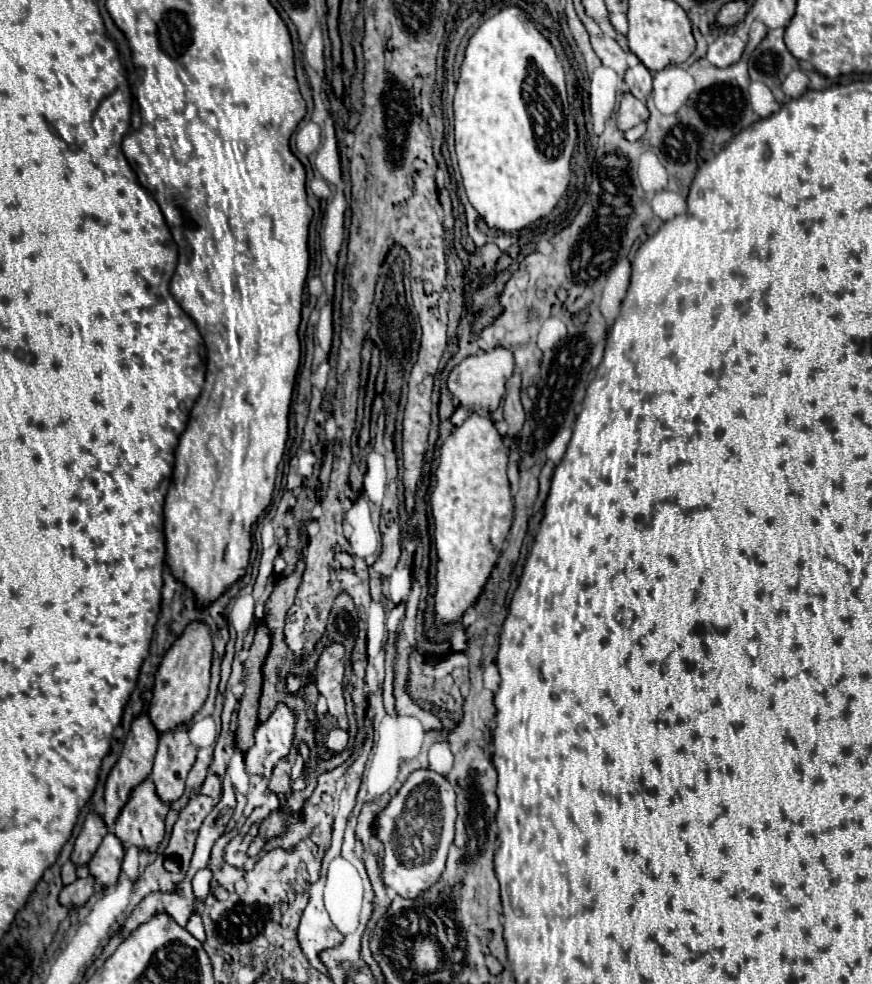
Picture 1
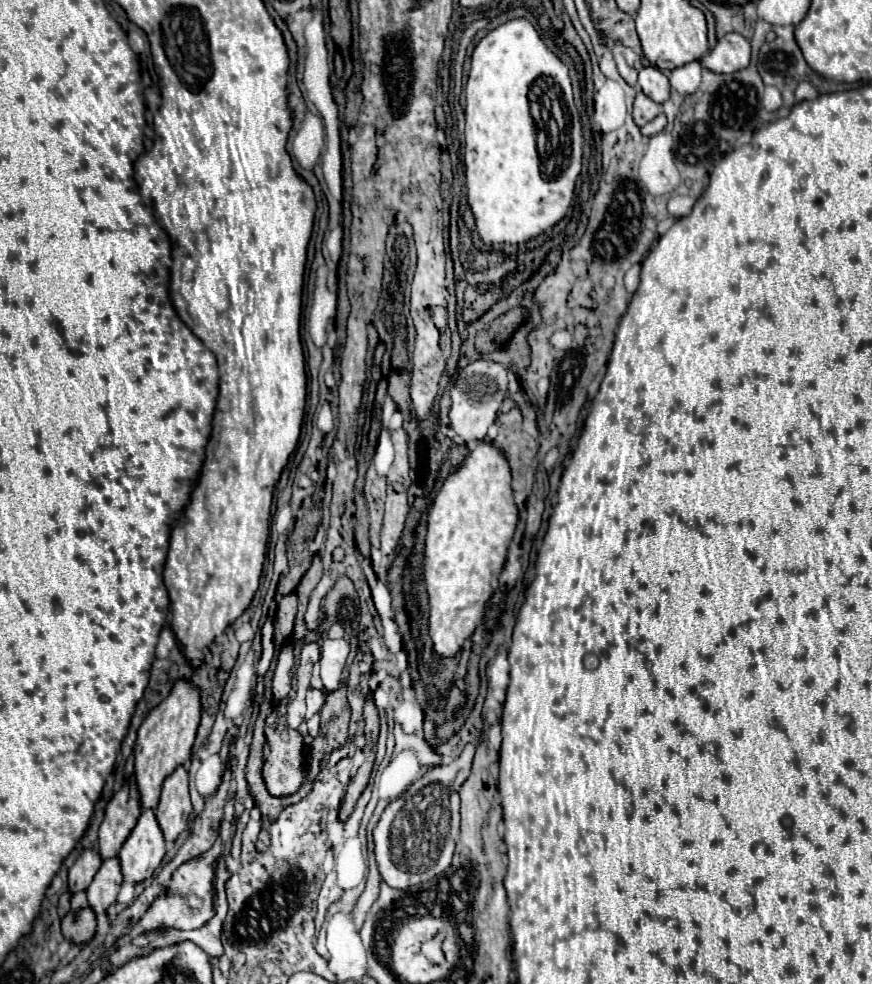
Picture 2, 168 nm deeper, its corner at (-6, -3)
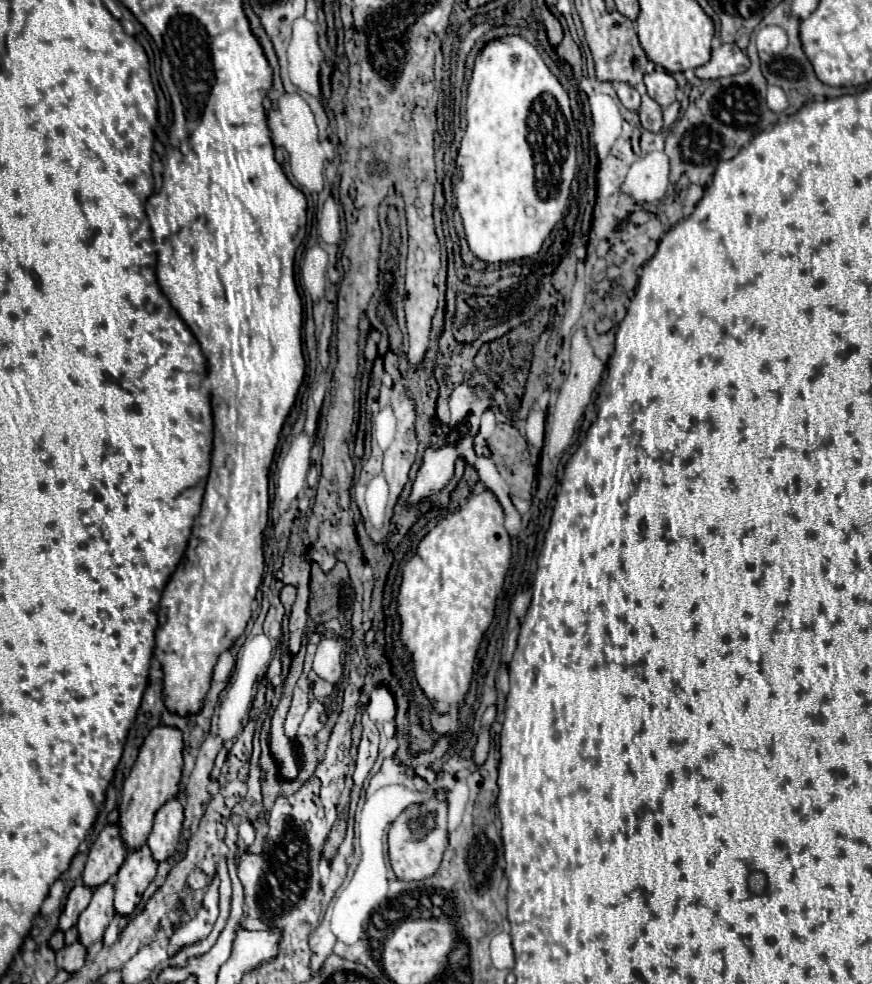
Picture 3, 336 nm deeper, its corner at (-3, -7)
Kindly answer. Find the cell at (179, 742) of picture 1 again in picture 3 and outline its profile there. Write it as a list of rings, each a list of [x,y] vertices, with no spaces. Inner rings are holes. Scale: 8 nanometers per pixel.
[[[172,798],[168,804],[164,804],[158,810],[154,828],[148,838],[148,848],[156,862],[164,862],[174,854],[182,832],[182,820],[184,820],[184,812],[176,798]]]

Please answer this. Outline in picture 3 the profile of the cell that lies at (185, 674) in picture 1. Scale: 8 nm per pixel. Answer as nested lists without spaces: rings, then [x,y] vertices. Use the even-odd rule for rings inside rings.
[[[156,726],[144,740],[138,760],[132,766],[130,776],[124,780],[118,828],[122,842],[128,850],[138,850],[146,844],[154,824],[156,812],[178,794],[178,782],[182,776],[182,734],[178,728]]]

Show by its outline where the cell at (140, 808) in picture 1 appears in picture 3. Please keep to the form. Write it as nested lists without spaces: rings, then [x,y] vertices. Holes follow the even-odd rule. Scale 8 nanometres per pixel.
[[[148,846],[138,848],[138,852],[128,852],[122,868],[114,878],[114,908],[122,916],[130,916],[144,890],[156,876],[156,862],[150,856]]]

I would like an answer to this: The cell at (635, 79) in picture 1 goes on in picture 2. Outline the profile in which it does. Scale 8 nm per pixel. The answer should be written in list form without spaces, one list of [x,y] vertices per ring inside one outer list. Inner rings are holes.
[[[653,66],[643,68],[639,72],[637,84],[639,84],[641,92],[645,96],[649,96],[657,104],[661,104],[661,102],[665,102],[669,98],[669,80],[659,68],[653,68]]]

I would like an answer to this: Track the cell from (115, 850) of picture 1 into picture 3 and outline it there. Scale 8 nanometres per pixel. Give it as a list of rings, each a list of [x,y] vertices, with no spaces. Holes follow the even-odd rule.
[[[110,882],[98,886],[92,894],[90,906],[78,918],[78,942],[88,950],[102,940],[112,916],[114,916],[114,886]]]

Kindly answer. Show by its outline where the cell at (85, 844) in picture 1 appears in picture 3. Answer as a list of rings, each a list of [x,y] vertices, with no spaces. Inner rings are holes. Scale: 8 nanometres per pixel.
[[[78,882],[78,884],[70,890],[70,894],[68,894],[68,898],[66,898],[66,904],[64,904],[64,910],[62,910],[62,914],[60,914],[60,924],[58,924],[58,928],[60,928],[62,932],[66,932],[68,928],[72,928],[72,926],[76,924],[80,912],[84,912],[86,906],[90,904],[90,898],[92,898],[92,890],[86,888],[82,882]]]

